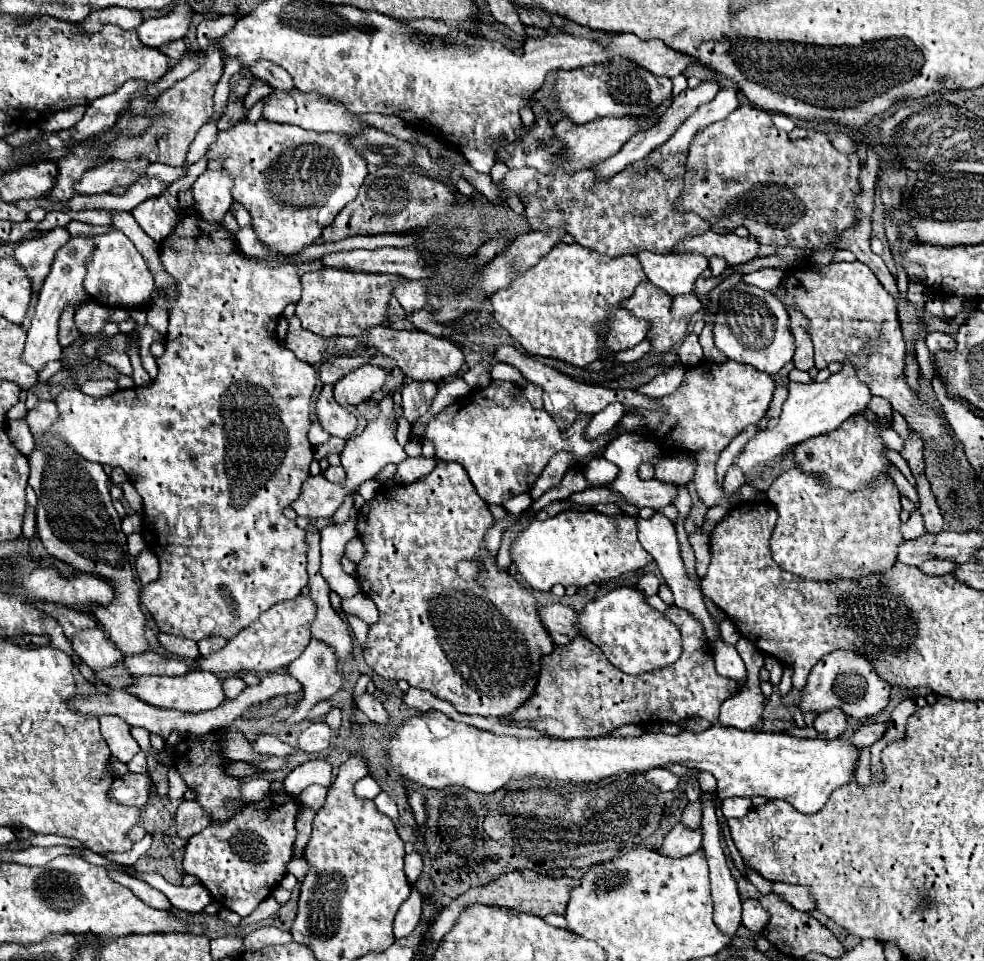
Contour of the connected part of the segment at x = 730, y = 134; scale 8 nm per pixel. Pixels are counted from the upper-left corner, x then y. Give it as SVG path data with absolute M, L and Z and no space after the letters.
M739 106L725 120L715 122L693 136L685 174L685 192L679 200L679 208L705 218L713 232L731 232L737 226L745 226L761 244L791 246L811 252L835 250L839 236L857 222L853 200L861 192L859 170L859 156L835 150L827 134L811 132L807 138L793 142L787 132L775 128L771 114L765 110Z

